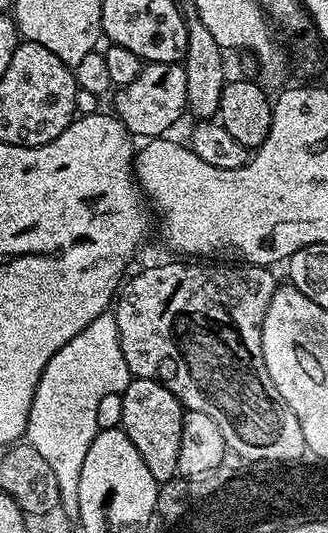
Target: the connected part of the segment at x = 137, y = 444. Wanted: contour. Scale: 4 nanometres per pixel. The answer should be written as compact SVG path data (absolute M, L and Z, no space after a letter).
M132 377L131 383L123 389L121 400L121 429L133 440L133 448L141 452L141 460L149 468L153 480L165 483L179 474L177 468L177 451L181 448L181 424L184 409L158 380Z

